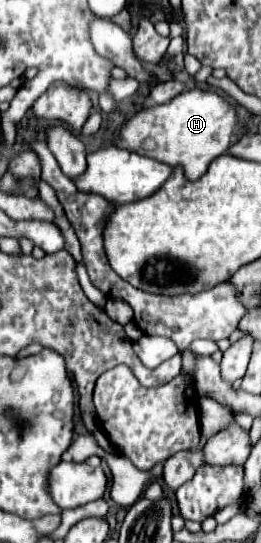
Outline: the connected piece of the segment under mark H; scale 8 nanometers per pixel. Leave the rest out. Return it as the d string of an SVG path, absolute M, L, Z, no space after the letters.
M193 89L183 91L179 97L171 99L165 105L151 105L133 115L121 129L119 147L153 157L171 167L181 163L187 179L195 181L207 171L213 159L229 151L237 129L237 111L225 97L209 89Z

